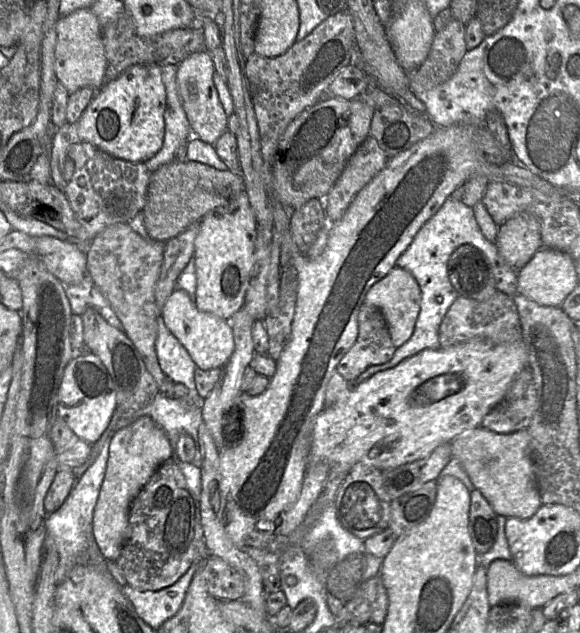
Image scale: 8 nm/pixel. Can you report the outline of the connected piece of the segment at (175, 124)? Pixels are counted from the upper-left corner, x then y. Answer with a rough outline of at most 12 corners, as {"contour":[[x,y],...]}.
{"contour":[[178,64],[160,66],[166,89],[161,149],[151,172],[173,161],[193,134],[178,93]]}

